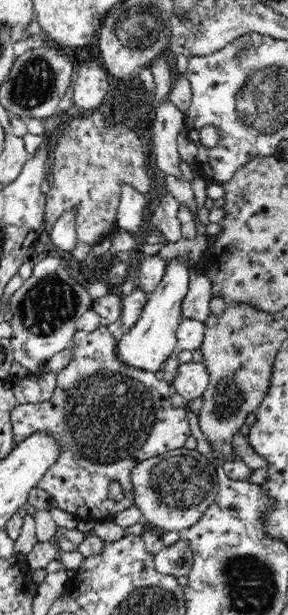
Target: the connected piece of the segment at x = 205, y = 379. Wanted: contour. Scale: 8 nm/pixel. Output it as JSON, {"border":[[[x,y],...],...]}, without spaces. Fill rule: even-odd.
{"border":[[[190,361],[179,364],[179,372],[171,384],[175,392],[185,398],[186,402],[202,396],[209,384],[209,371],[203,363]]]}

